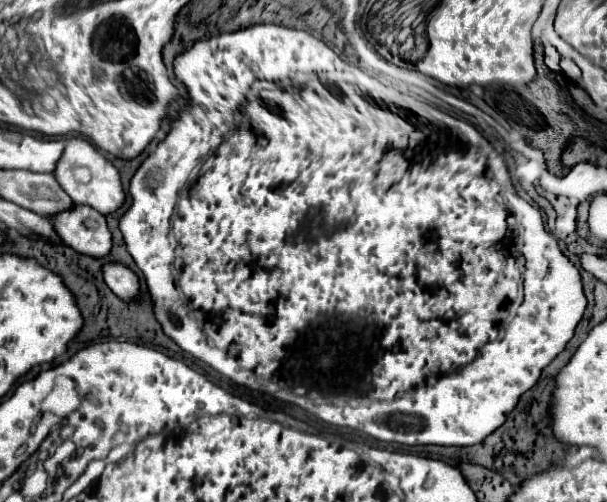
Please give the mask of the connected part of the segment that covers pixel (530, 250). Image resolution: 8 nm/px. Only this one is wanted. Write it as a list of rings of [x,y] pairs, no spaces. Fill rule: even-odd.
[[[260,23],[260,25],[250,25],[250,27],[244,27],[244,29],[238,29],[238,31],[234,31],[234,33],[220,33],[220,35],[214,35],[214,37],[208,37],[208,39],[202,39],[202,41],[196,41],[196,43],[194,43],[194,45],[192,45],[192,47],[190,47],[190,49],[186,49],[186,51],[184,51],[184,53],[180,53],[180,55],[178,55],[178,57],[176,57],[176,61],[174,61],[174,77],[176,77],[176,79],[178,79],[178,81],[182,81],[182,85],[184,85],[184,87],[186,87],[186,91],[188,91],[188,93],[190,93],[190,103],[188,103],[188,107],[186,107],[186,109],[182,109],[182,111],[180,111],[180,117],[178,117],[178,119],[176,119],[176,121],[174,121],[174,123],[172,123],[172,127],[170,127],[170,131],[168,131],[168,135],[166,135],[166,137],[164,137],[164,139],[162,139],[162,141],[160,141],[160,143],[158,143],[158,147],[156,147],[156,149],[154,149],[154,151],[152,151],[152,153],[150,153],[150,155],[148,155],[148,157],[146,157],[146,159],[144,159],[144,161],[142,161],[142,165],[140,165],[140,167],[138,167],[138,169],[136,169],[136,173],[134,173],[134,177],[132,177],[132,181],[130,181],[130,197],[132,197],[132,205],[130,205],[130,209],[128,209],[128,211],[126,211],[126,213],[124,213],[124,215],[122,215],[122,219],[120,219],[120,231],[122,231],[122,235],[124,235],[124,241],[126,241],[126,249],[128,249],[128,253],[130,253],[130,255],[132,255],[132,257],[134,257],[134,261],[136,261],[136,265],[138,265],[138,269],[140,269],[140,271],[142,271],[142,273],[144,273],[144,281],[146,281],[146,287],[148,287],[148,293],[150,293],[150,297],[152,297],[152,305],[154,305],[154,315],[156,315],[156,321],[158,321],[158,323],[160,323],[160,327],[162,327],[162,331],[164,331],[164,333],[166,333],[166,335],[168,335],[168,337],[170,337],[170,339],[172,339],[172,341],[174,341],[174,343],[176,343],[176,345],[178,345],[178,347],[180,347],[180,349],[184,349],[184,351],[186,351],[186,353],[190,353],[190,355],[194,355],[194,357],[198,357],[198,359],[202,359],[202,361],[204,361],[204,363],[208,363],[208,365],[210,365],[210,367],[214,367],[214,369],[216,369],[216,371],[218,371],[218,373],[222,373],[222,375],[224,375],[224,377],[228,377],[228,379],[230,379],[230,381],[234,381],[234,383],[236,383],[236,385],[246,385],[246,387],[250,387],[250,389],[254,389],[254,391],[260,391],[260,393],[266,393],[266,395],[272,395],[272,397],[274,397],[274,399],[280,399],[280,401],[286,401],[286,403],[294,403],[294,405],[298,405],[298,407],[300,407],[300,409],[304,409],[304,411],[308,411],[308,413],[312,413],[312,415],[314,415],[314,417],[318,417],[318,419],[322,419],[322,421],[324,421],[324,423],[330,423],[330,425],[338,425],[338,427],[350,427],[350,429],[356,429],[356,431],[362,431],[362,433],[366,433],[366,435],[372,435],[372,437],[374,437],[374,439],[378,439],[378,441],[384,441],[384,443],[402,443],[402,445],[446,445],[446,447],[450,447],[450,445],[454,445],[454,447],[470,447],[470,445],[478,445],[478,443],[482,443],[482,441],[484,441],[484,439],[486,439],[486,437],[488,437],[488,435],[490,435],[490,433],[494,433],[494,429],[498,429],[498,427],[500,427],[500,425],[502,425],[502,423],[504,423],[504,421],[506,421],[506,415],[508,415],[508,413],[510,413],[510,411],[512,411],[512,409],[514,409],[514,407],[516,407],[516,405],[518,405],[518,401],[520,401],[520,395],[522,395],[522,393],[526,393],[526,391],[528,391],[528,389],[530,389],[530,387],[534,387],[534,385],[536,385],[536,381],[538,381],[538,377],[540,377],[540,373],[542,373],[542,369],[544,369],[544,367],[546,367],[546,365],[548,365],[548,363],[550,363],[550,361],[552,361],[552,359],[554,359],[554,357],[556,357],[556,355],[558,355],[558,353],[560,353],[560,351],[562,351],[562,349],[564,349],[564,347],[566,347],[566,343],[568,343],[568,341],[570,341],[570,339],[572,339],[572,335],[574,335],[574,329],[576,329],[576,325],[578,325],[578,321],[580,321],[580,319],[582,319],[582,315],[584,315],[584,309],[586,309],[586,295],[584,295],[584,289],[582,289],[582,277],[580,277],[580,271],[578,271],[578,269],[576,269],[576,267],[574,267],[574,263],[572,263],[572,261],[570,261],[570,259],[568,259],[568,257],[566,257],[566,255],[564,255],[564,253],[562,253],[562,249],[560,249],[560,245],[558,245],[558,241],[556,241],[556,239],[554,239],[554,235],[550,235],[550,233],[548,233],[548,231],[546,231],[546,229],[544,229],[544,219],[542,219],[542,213],[540,213],[540,209],[536,209],[536,207],[534,207],[534,205],[530,205],[530,203],[528,203],[528,201],[524,201],[524,199],[522,199],[522,197],[520,197],[520,195],[518,195],[518,193],[516,193],[516,189],[514,189],[514,183],[512,183],[512,179],[510,179],[510,173],[508,173],[508,165],[506,165],[506,159],[504,159],[504,155],[502,155],[502,153],[498,153],[498,151],[496,151],[496,149],[494,149],[494,147],[492,147],[492,143],[490,143],[490,141],[488,141],[488,139],[486,139],[486,137],[484,137],[484,135],[482,135],[482,133],[480,133],[480,131],[478,131],[478,129],[476,129],[476,127],[474,127],[474,125],[470,125],[470,123],[468,123],[468,121],[464,121],[464,119],[458,119],[458,117],[452,117],[452,115],[450,115],[450,113],[446,113],[446,111],[442,111],[442,109],[436,109],[436,107],[432,107],[432,105],[428,105],[428,103],[424,103],[424,101],[422,101],[422,99],[418,99],[418,97],[412,97],[412,95],[406,95],[406,93],[400,93],[400,91],[396,91],[396,89],[394,89],[394,113],[392,113],[392,111],[388,111],[388,109],[390,109],[390,107],[384,107],[384,105],[378,105],[378,103],[388,103],[388,87],[386,87],[386,85],[382,85],[382,83],[380,83],[380,81],[378,81],[378,79],[374,79],[374,77],[370,77],[370,75],[368,75],[368,73],[364,73],[364,71],[362,71],[362,69],[358,69],[358,67],[352,67],[352,69],[350,69],[350,75],[352,75],[352,77],[354,77],[354,81],[356,81],[356,83],[350,83],[350,81],[348,81],[348,79],[344,79],[344,77],[334,77],[334,75],[330,75],[330,73],[326,73],[326,71],[328,71],[328,69],[324,69],[324,67],[322,67],[322,71],[320,71],[320,65],[326,65],[326,63],[324,63],[324,61],[322,61],[322,49],[330,49],[330,47],[328,47],[328,45],[326,45],[326,43],[324,43],[324,41],[320,41],[320,39],[318,39],[318,37],[314,37],[314,35],[312,35],[312,33],[308,33],[308,31],[304,31],[304,29],[294,29],[294,27],[284,27],[284,25],[274,25],[274,23]],[[314,65],[318,65],[318,73],[314,73],[314,71],[310,71],[310,73],[304,73],[304,71],[300,71],[300,69],[314,69]],[[252,115],[256,115],[256,117],[258,117],[258,121],[256,121],[256,123],[260,123],[260,125],[250,125],[250,117],[252,117]],[[520,255],[522,255],[522,259],[524,259],[524,269],[526,269],[526,271],[524,271],[524,277],[522,277],[522,287],[524,287],[524,301],[523,301],[523,293],[522,293],[522,290],[520,290],[520,291],[519,291],[519,292],[518,292],[518,281],[520,281],[520,265],[518,265],[518,261],[520,261]],[[508,312],[509,312],[509,316],[510,316],[510,317],[511,317],[511,318],[514,318],[514,319],[512,319],[512,323],[510,323],[510,325],[508,325],[508,327],[506,327],[506,331],[504,331],[504,337],[502,337],[502,339],[500,339],[500,327],[502,327],[502,321],[504,321],[504,319],[508,319]],[[362,401],[366,401],[366,403],[368,403],[368,401],[380,401],[380,403],[388,403],[388,409],[386,409],[386,411],[366,411],[366,409],[358,409],[358,407],[360,407],[360,403],[362,403]]]

